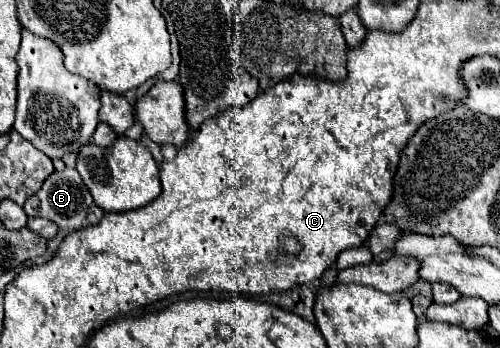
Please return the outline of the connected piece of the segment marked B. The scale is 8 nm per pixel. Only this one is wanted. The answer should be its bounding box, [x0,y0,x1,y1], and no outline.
[24,168,92,234]

